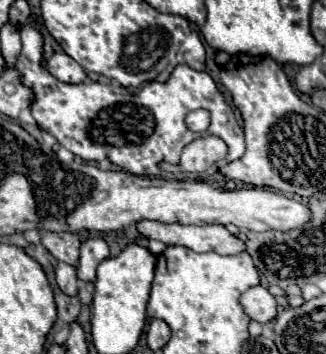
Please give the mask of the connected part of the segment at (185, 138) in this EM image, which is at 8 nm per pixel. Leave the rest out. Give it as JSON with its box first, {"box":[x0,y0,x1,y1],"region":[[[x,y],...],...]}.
{"box":[16,25,244,177],"region":[[[32,25],[20,29],[22,53],[16,61],[18,71],[22,73],[22,83],[34,91],[34,103],[30,107],[32,117],[38,127],[58,139],[62,147],[82,157],[84,161],[102,161],[110,159],[122,171],[132,175],[160,177],[158,161],[168,161],[172,165],[180,163],[182,149],[202,133],[192,133],[184,125],[184,117],[204,107],[210,111],[210,127],[206,135],[216,135],[228,145],[228,155],[224,163],[236,161],[244,155],[244,131],[236,119],[234,109],[226,103],[224,95],[218,91],[214,79],[206,71],[196,71],[188,65],[178,65],[166,83],[146,83],[136,95],[128,93],[122,87],[102,85],[98,81],[68,85],[52,77],[42,67],[42,35]]]}

